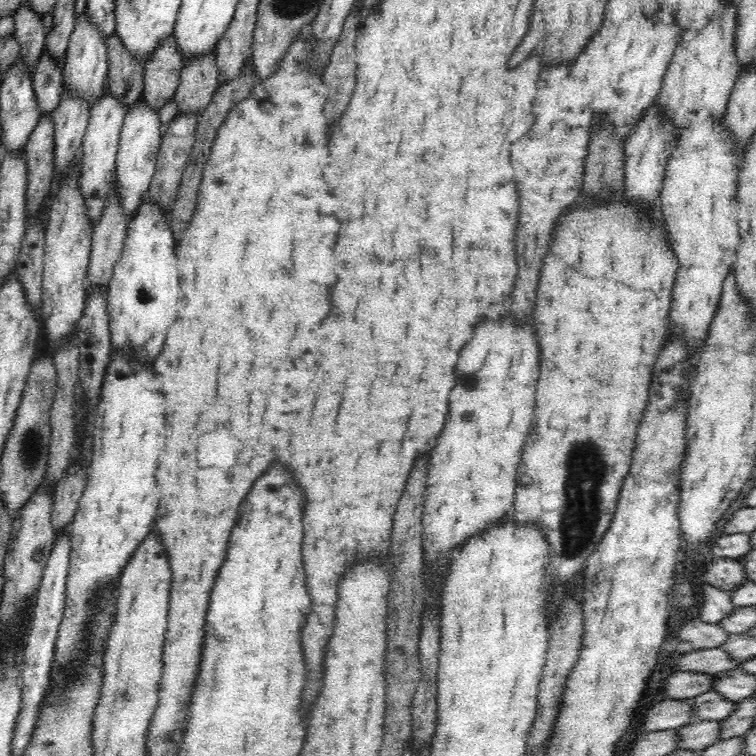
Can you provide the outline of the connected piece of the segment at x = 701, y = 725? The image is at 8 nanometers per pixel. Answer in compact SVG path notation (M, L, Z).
M703 720L682 726L676 730L680 749L700 751L720 741L720 723L717 720Z

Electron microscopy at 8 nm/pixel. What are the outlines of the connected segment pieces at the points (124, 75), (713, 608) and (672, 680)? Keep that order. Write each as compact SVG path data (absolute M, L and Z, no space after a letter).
M115 32L105 43L108 53L108 89L128 111L138 100L142 100L146 64L126 50Z
M705 583L702 588L702 600L703 605L699 607L700 614L697 618L710 624L716 624L718 620L730 617L736 608L732 603L732 592L708 583Z
M683 670L674 672L667 681L664 686L664 694L667 694L668 698L676 700L694 698L702 692L712 691L712 685L715 684L715 678L712 675Z

